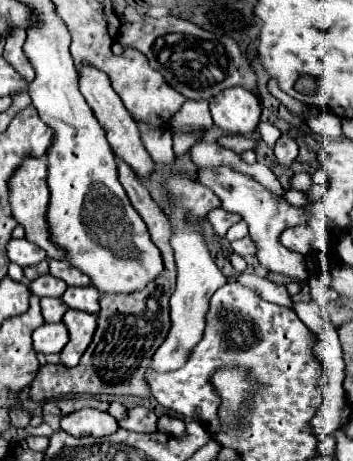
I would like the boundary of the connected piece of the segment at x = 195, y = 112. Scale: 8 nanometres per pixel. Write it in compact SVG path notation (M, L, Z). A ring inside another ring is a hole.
M187 100L183 106L181 106L181 112L177 112L173 116L173 122L171 122L171 130L177 128L177 126L183 126L183 124L193 124L193 126L213 126L213 120L211 120L211 114L209 114L209 102L205 100L199 100L199 102L193 102L193 100Z

